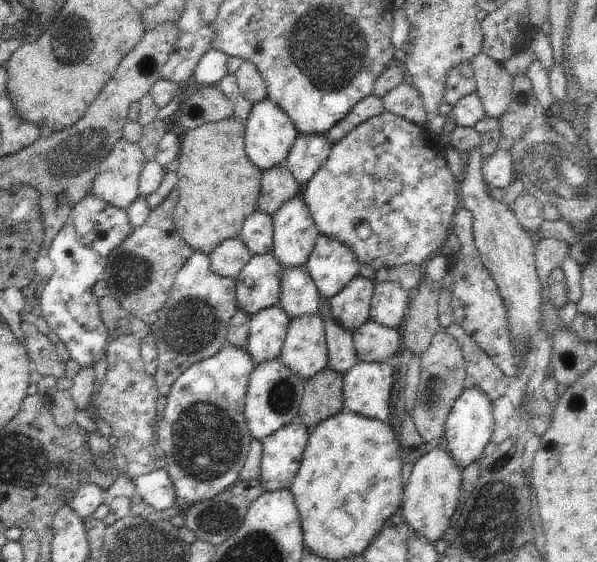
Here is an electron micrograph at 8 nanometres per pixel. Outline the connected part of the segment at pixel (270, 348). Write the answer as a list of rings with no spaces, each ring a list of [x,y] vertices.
[[[279,302],[270,308],[260,311],[250,319],[245,351],[252,357],[255,368],[262,363],[279,358],[290,321]]]

